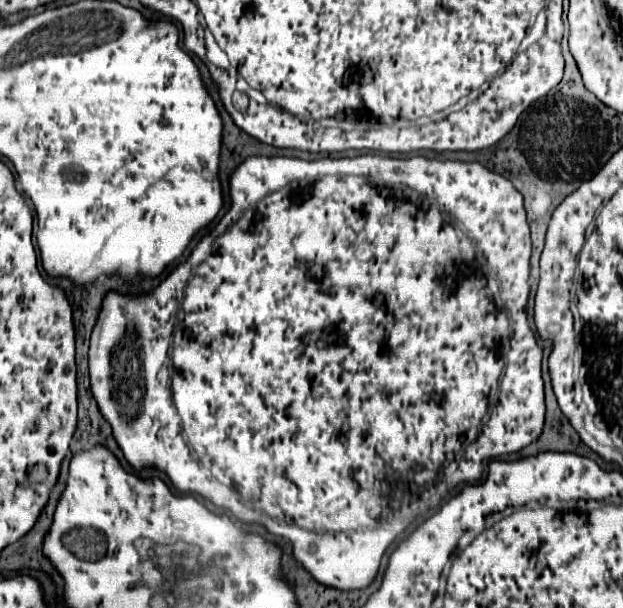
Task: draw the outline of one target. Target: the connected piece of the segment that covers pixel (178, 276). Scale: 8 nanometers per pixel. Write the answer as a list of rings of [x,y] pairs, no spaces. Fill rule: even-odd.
[[[360,155],[360,157],[342,157],[339,159],[323,158],[316,161],[302,161],[294,157],[248,157],[244,163],[240,163],[232,175],[230,175],[230,209],[224,213],[224,217],[218,221],[218,225],[200,239],[200,243],[194,247],[190,257],[182,261],[178,267],[174,267],[168,277],[146,293],[120,293],[120,291],[108,291],[102,299],[102,307],[96,319],[96,325],[92,329],[90,337],[90,349],[88,349],[88,371],[90,371],[90,385],[92,395],[98,403],[98,409],[106,423],[112,427],[112,435],[122,449],[126,461],[136,469],[154,467],[162,471],[172,485],[180,493],[196,493],[204,499],[212,501],[216,507],[223,510],[232,510],[242,523],[262,523],[266,525],[268,533],[274,538],[284,539],[292,545],[292,559],[306,571],[314,581],[320,585],[340,589],[340,591],[354,591],[354,589],[366,589],[374,583],[376,573],[380,569],[382,555],[386,549],[394,543],[394,539],[420,515],[428,513],[432,507],[438,507],[440,501],[460,483],[472,483],[482,477],[482,471],[488,467],[488,461],[518,453],[526,445],[534,443],[542,435],[544,427],[544,381],[542,381],[542,355],[544,349],[538,345],[536,335],[528,327],[526,319],[526,303],[528,303],[528,277],[530,277],[530,251],[532,251],[532,239],[530,239],[530,227],[526,221],[524,201],[522,195],[516,191],[512,183],[508,183],[506,177],[486,169],[480,163],[462,163],[462,161],[438,161],[438,159],[426,159],[422,155],[410,157],[410,159],[392,159],[382,155]],[[296,221],[296,237],[286,235],[294,229]],[[134,333],[136,339],[128,341],[126,337]],[[126,359],[136,359],[138,365],[138,381],[128,381],[126,375]]]

